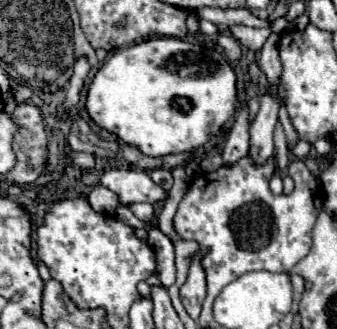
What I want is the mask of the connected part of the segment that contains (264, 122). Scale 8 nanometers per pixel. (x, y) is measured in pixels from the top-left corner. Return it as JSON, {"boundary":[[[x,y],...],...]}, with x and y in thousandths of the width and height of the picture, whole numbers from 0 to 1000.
{"boundary":[[[807,289],[772,295],[772,337],[742,380],[742,465],[736,477],[783,502],[801,477],[813,477],[813,380],[825,368],[825,307]]]}

